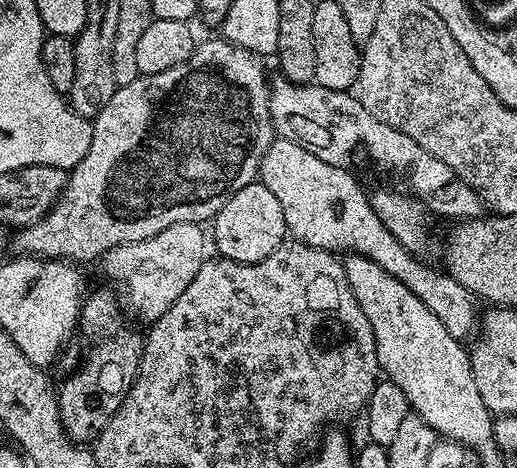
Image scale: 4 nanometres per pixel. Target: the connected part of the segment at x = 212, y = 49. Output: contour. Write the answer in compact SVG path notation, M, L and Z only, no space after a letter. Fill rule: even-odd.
M223 36L209 38L206 42L198 41L193 47L191 56L183 60L183 64L175 64L175 68L167 68L163 72L154 74L141 74L131 84L118 86L116 92L103 104L96 118L92 119L93 139L85 148L85 155L79 160L79 164L68 171L65 189L53 203L53 207L36 222L29 226L22 226L16 231L17 246L22 255L36 256L38 258L59 258L72 260L74 263L89 262L92 258L103 256L106 251L115 246L122 246L128 242L147 240L155 236L155 232L163 232L163 228L169 228L171 224L183 224L184 222L208 223L216 218L217 213L239 192L239 188L247 188L247 184L258 181L261 173L261 161L272 144L275 137L273 121L269 115L269 91L270 83L265 83L265 66L258 55L251 53L247 48L239 48L227 41Z

